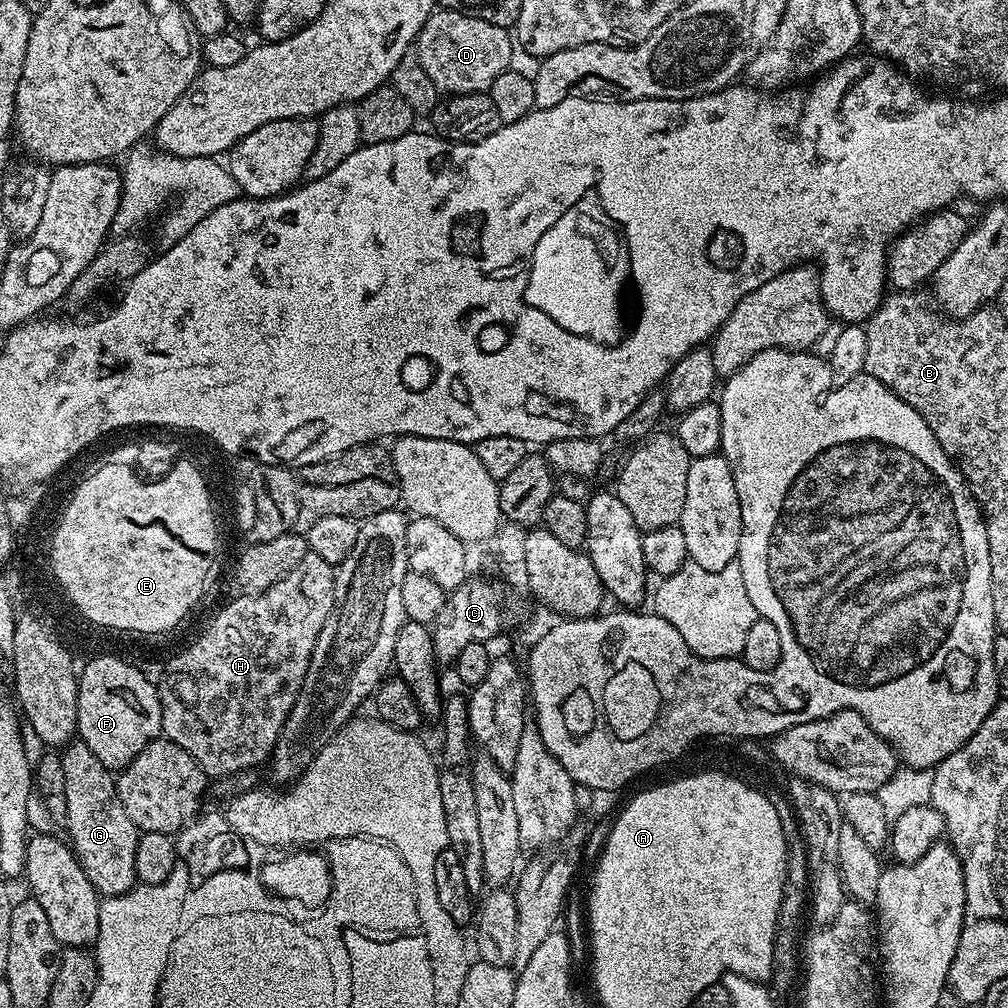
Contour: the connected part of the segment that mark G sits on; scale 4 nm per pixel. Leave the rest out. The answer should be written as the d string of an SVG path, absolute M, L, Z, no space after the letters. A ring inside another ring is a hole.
M79 738L63 745L59 757L62 774L66 774L66 827L70 847L76 853L76 859L79 860L86 878L90 878L101 897L126 894L138 883L134 870L134 850L138 850L141 831L134 826L134 822L130 822L130 814L126 814L118 798L113 773L102 766L102 762L98 762L97 756L90 751L90 746L86 746Z

